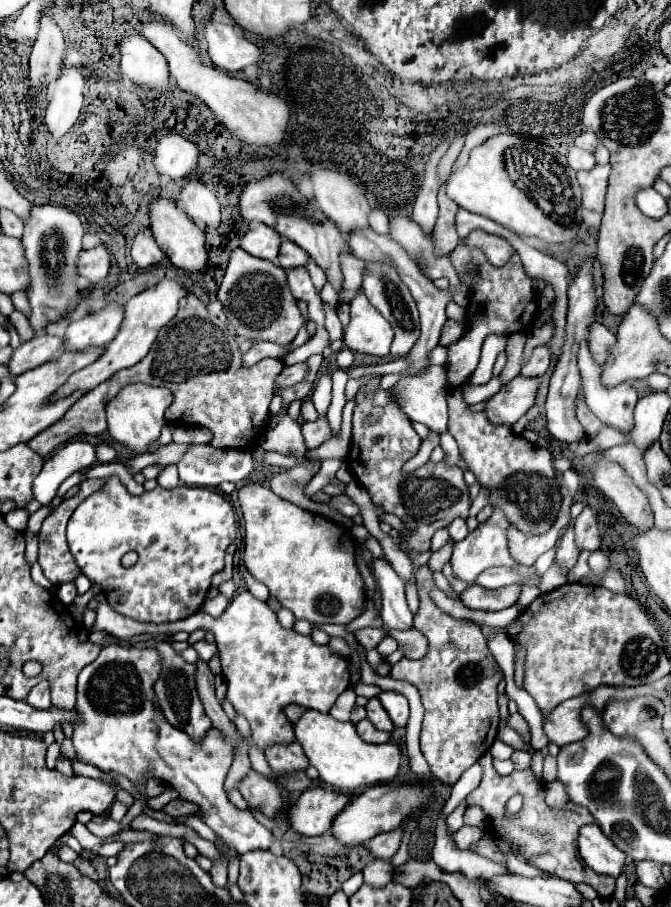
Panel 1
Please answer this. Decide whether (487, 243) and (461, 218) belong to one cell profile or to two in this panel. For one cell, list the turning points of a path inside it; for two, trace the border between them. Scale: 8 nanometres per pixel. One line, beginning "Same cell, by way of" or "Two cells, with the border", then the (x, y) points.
Two cells, with the border (461, 238), (467, 237), (470, 231), (476, 229), (481, 229), (487, 231), (488, 233), (496, 234), (504, 238)

